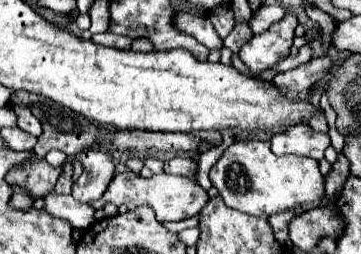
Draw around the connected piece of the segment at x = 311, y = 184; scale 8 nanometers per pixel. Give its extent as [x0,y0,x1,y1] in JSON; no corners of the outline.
[209,142,325,218]

